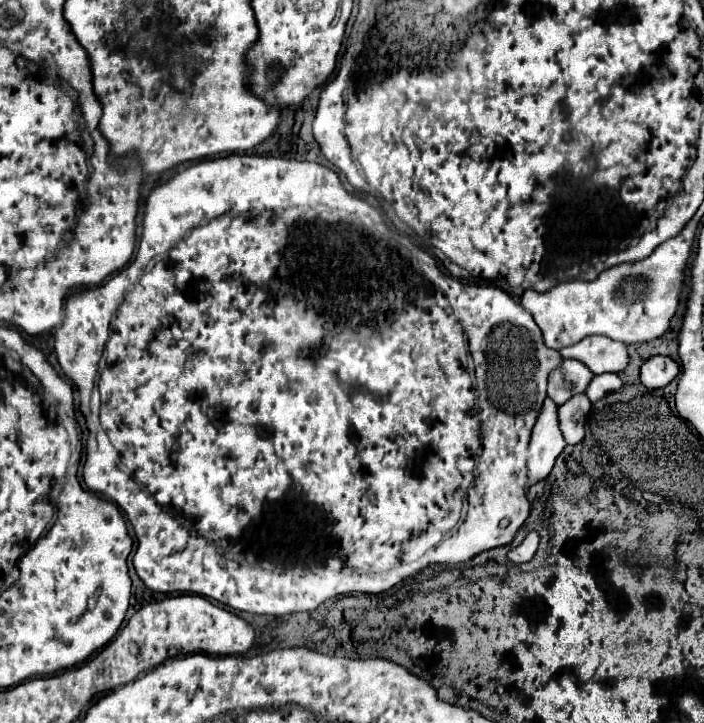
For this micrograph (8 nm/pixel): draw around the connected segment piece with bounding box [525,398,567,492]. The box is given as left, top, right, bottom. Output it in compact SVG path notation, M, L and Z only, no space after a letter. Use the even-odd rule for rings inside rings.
M545 398L541 412L537 416L537 422L533 426L531 442L529 442L529 458L527 458L527 482L525 492L539 480L547 478L557 456L565 448L563 434L559 432L559 420L555 416L557 404L549 398Z

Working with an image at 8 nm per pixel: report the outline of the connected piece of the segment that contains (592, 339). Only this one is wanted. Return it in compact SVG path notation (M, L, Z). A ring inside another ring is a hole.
M587 336L581 342L561 348L563 358L581 360L593 374L621 372L629 364L629 356L623 342L615 342L605 336Z

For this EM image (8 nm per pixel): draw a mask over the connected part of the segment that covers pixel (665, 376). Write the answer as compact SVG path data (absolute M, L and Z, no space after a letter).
M651 356L641 366L641 382L649 390L667 386L679 374L679 366L669 356Z

